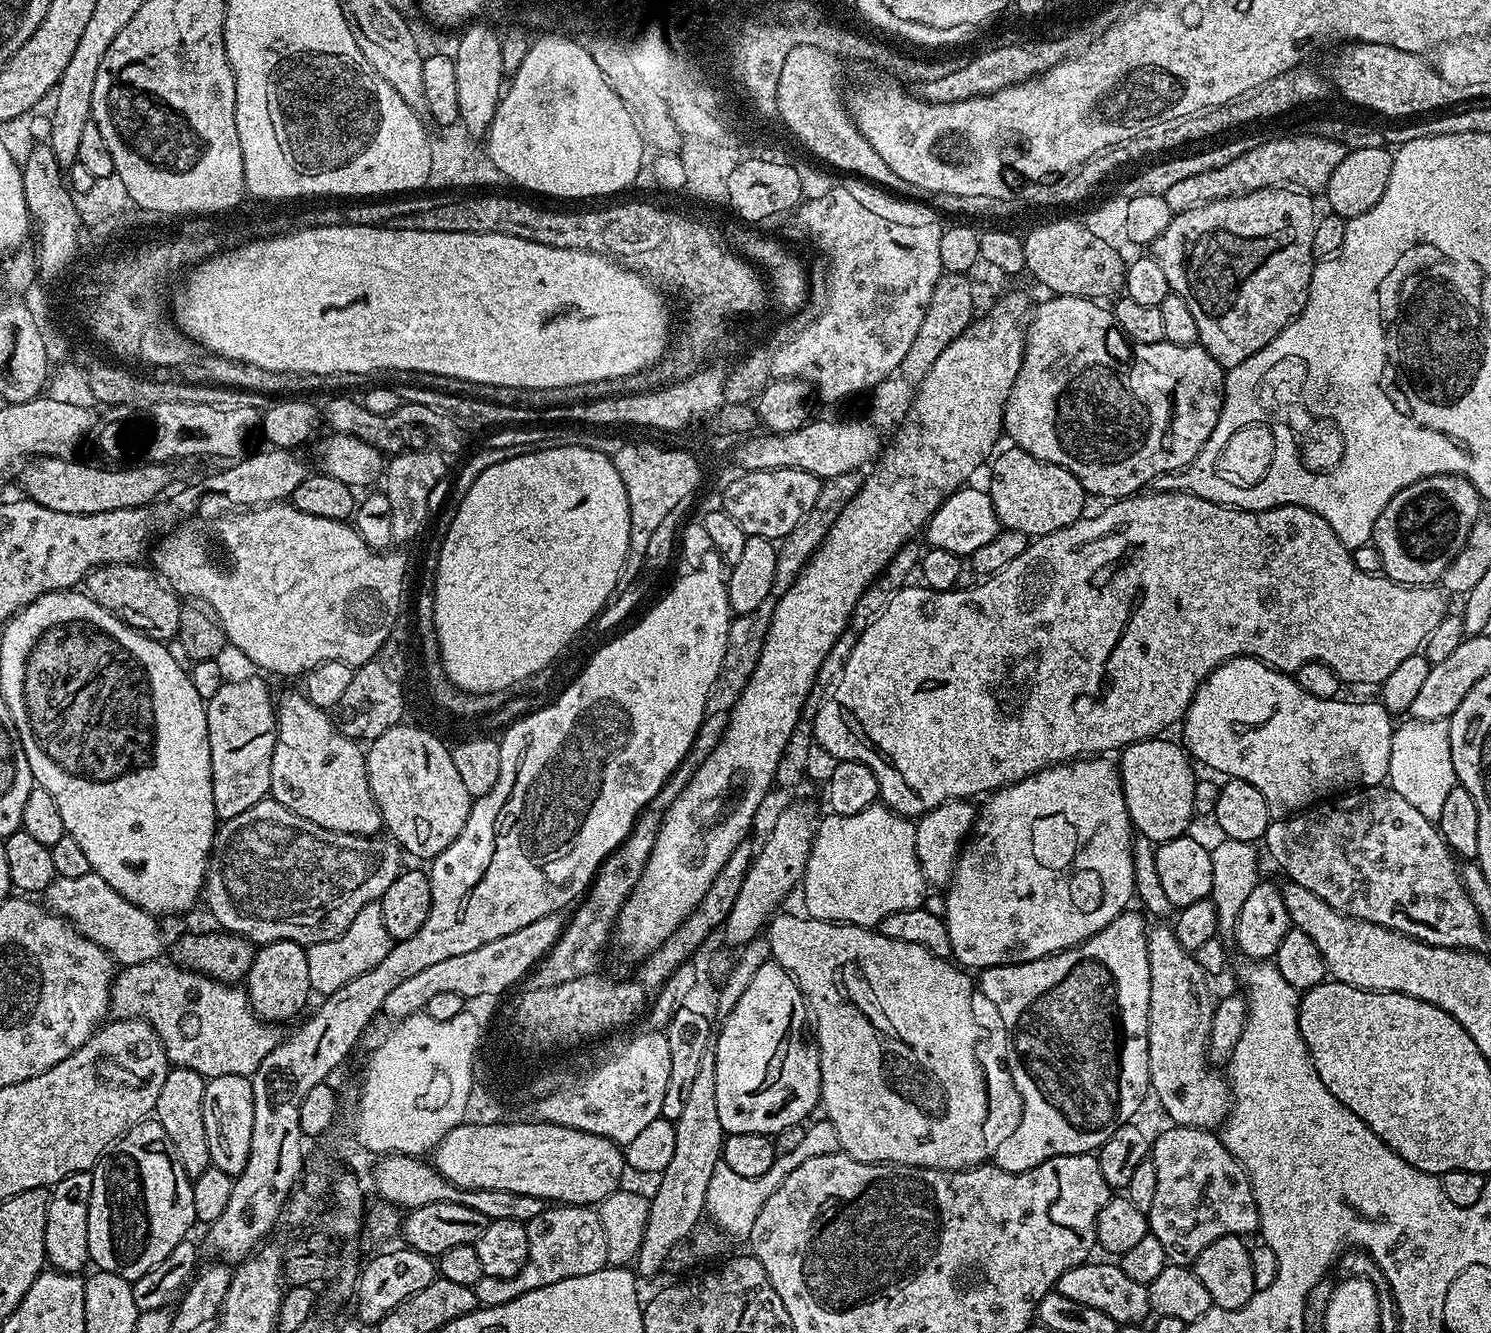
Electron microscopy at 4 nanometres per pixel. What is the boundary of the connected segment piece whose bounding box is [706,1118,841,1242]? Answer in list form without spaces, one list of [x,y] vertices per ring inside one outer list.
[[[820,1118],[817,1124],[809,1123],[805,1130],[805,1138],[790,1154],[782,1154],[776,1157],[774,1166],[766,1170],[758,1178],[742,1178],[742,1174],[737,1174],[735,1170],[730,1170],[723,1162],[716,1165],[714,1174],[710,1178],[708,1187],[708,1203],[706,1205],[706,1216],[725,1237],[733,1236],[741,1242],[747,1241],[750,1230],[754,1230],[754,1218],[758,1218],[762,1206],[766,1206],[766,1198],[778,1190],[778,1186],[790,1174],[790,1170],[798,1170],[806,1158],[822,1158],[822,1154],[834,1154],[841,1151],[838,1142],[838,1130],[826,1119]]]

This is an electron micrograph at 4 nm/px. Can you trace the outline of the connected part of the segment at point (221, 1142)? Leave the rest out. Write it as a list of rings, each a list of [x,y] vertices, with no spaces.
[[[234,1074],[211,1077],[205,1083],[202,1094],[202,1122],[206,1125],[206,1146],[211,1167],[234,1178],[240,1176],[246,1166],[246,1158],[250,1158],[250,1133],[254,1131],[254,1094],[251,1079]]]

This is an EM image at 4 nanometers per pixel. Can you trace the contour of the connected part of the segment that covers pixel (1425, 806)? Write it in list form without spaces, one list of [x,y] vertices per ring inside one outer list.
[[[1405,720],[1405,724],[1401,728],[1399,725],[1392,733],[1387,783],[1402,794],[1402,798],[1406,798],[1406,802],[1410,802],[1418,814],[1436,822],[1442,814],[1447,795],[1458,784],[1450,754],[1448,720]]]

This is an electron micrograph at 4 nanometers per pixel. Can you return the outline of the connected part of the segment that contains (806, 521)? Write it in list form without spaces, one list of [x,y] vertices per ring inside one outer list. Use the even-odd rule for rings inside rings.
[[[857,470],[831,476],[821,483],[814,506],[804,515],[802,522],[798,522],[798,526],[794,526],[794,530],[790,530],[790,534],[786,534],[783,540],[779,541],[776,569],[774,570],[774,586],[772,587],[773,597],[779,598],[782,594],[786,594],[786,590],[790,590],[798,573],[804,569],[809,558],[816,553],[817,546],[824,540],[824,535],[830,530],[832,523],[842,514],[844,507],[860,492],[860,488],[864,485],[864,478],[865,473]]]

